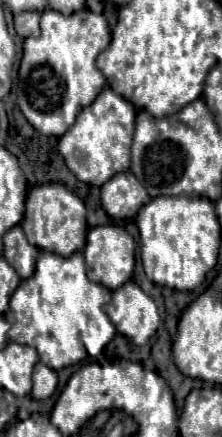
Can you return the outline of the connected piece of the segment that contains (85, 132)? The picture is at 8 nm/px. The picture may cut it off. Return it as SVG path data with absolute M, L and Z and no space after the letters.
M104 87L96 101L82 109L72 129L60 137L58 151L64 157L68 169L88 185L102 185L108 177L130 167L130 147L134 137L136 109L130 101L116 95L110 87Z

